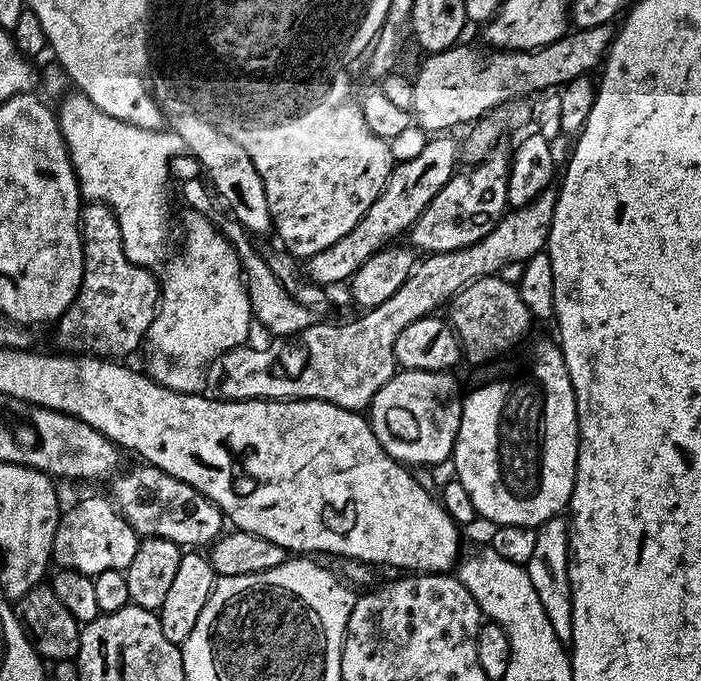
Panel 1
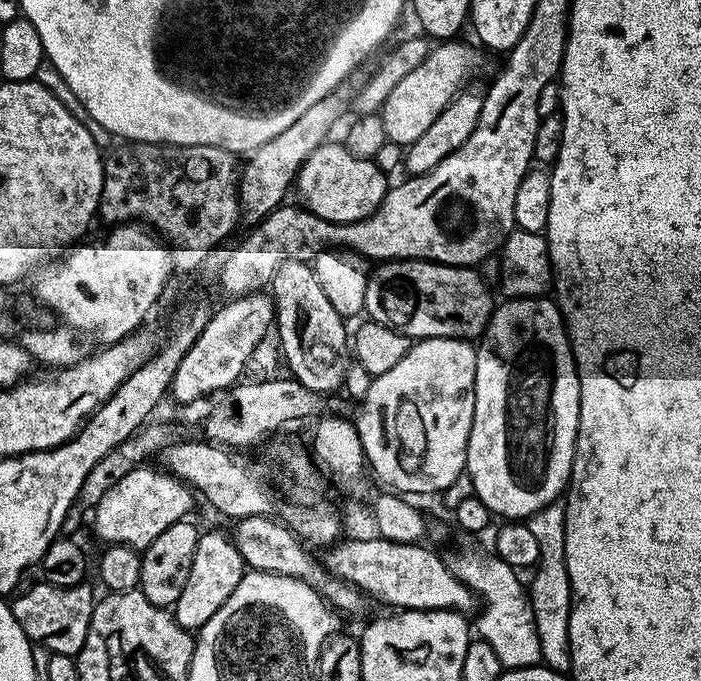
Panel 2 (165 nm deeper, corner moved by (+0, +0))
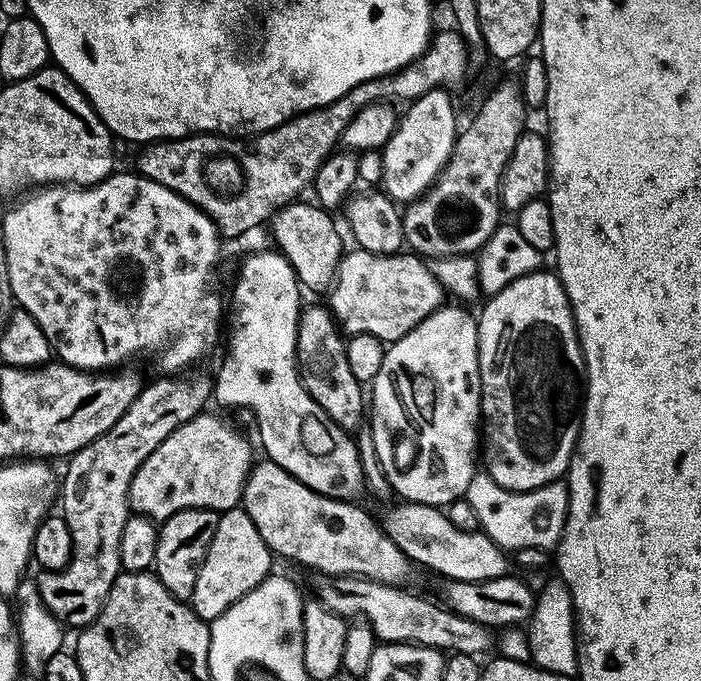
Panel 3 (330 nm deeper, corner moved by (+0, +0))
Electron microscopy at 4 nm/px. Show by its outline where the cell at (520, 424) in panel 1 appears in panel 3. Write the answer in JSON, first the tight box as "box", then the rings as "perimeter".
{"box":[476,270,586,492],"perimeter":[[[537,270],[510,282],[505,289],[487,297],[485,306],[478,312],[476,333],[478,334],[478,358],[480,359],[480,414],[482,417],[482,456],[484,452],[483,471],[511,492],[529,492],[547,484],[555,484],[568,471],[568,463],[576,451],[576,440],[580,437],[580,418],[582,415],[582,381],[586,376],[584,352],[580,349],[580,337],[576,335],[576,323],[572,317],[572,307],[566,290],[555,271]]]}

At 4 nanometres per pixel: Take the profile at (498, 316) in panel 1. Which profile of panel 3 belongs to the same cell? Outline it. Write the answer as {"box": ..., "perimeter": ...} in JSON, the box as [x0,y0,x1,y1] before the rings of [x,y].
{"box":[330,247,445,342],"perimeter":[[[353,247],[340,257],[340,268],[336,272],[335,281],[330,289],[330,297],[332,296],[330,311],[335,316],[336,323],[348,336],[370,334],[378,337],[381,342],[397,340],[410,330],[414,330],[418,322],[425,320],[430,313],[445,303],[445,288],[435,280],[429,265],[419,255],[404,255],[376,256],[365,248]]]}

